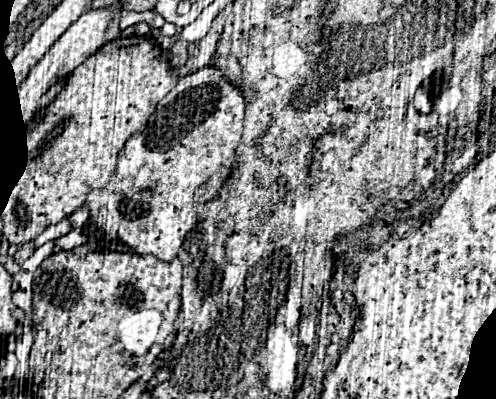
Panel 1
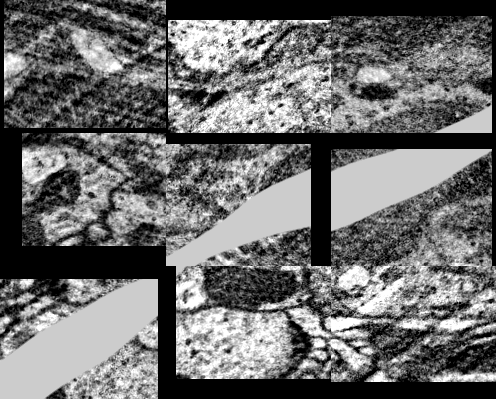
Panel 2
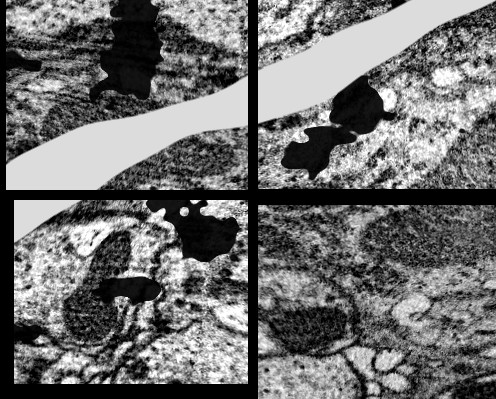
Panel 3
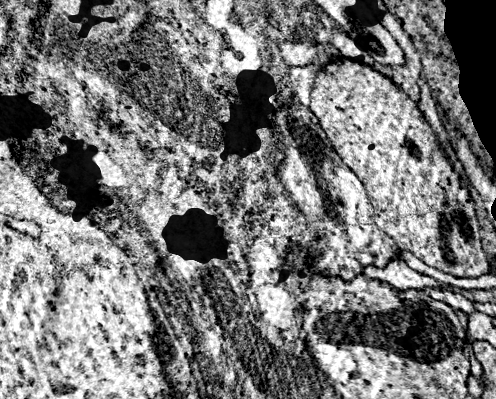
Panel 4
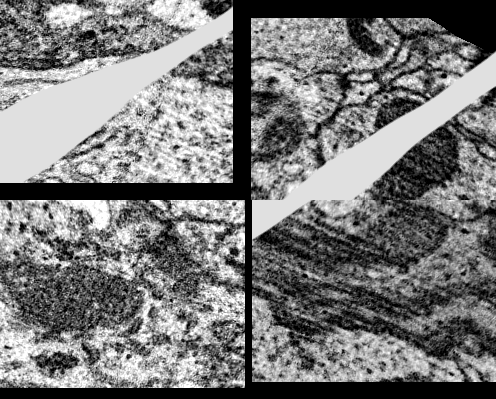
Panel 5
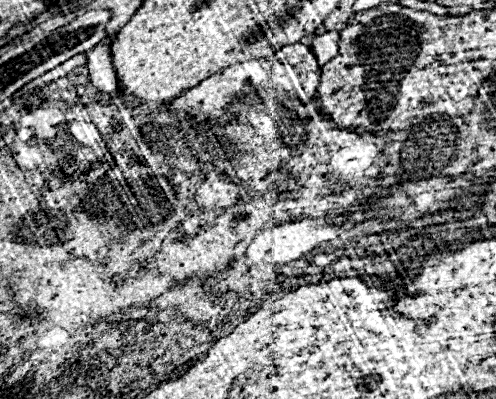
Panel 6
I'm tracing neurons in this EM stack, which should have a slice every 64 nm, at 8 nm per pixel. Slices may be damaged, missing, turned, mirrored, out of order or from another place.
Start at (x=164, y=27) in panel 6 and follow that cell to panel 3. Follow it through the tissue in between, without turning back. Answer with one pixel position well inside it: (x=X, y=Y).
(x=221, y=375)

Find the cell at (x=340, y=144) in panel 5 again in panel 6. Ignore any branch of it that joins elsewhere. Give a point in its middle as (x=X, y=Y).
(x=396, y=66)

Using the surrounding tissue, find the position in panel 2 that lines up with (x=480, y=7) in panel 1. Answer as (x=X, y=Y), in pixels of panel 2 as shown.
(x=473, y=100)

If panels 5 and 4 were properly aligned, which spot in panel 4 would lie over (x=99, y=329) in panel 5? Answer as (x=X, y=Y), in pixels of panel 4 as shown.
(x=179, y=135)

